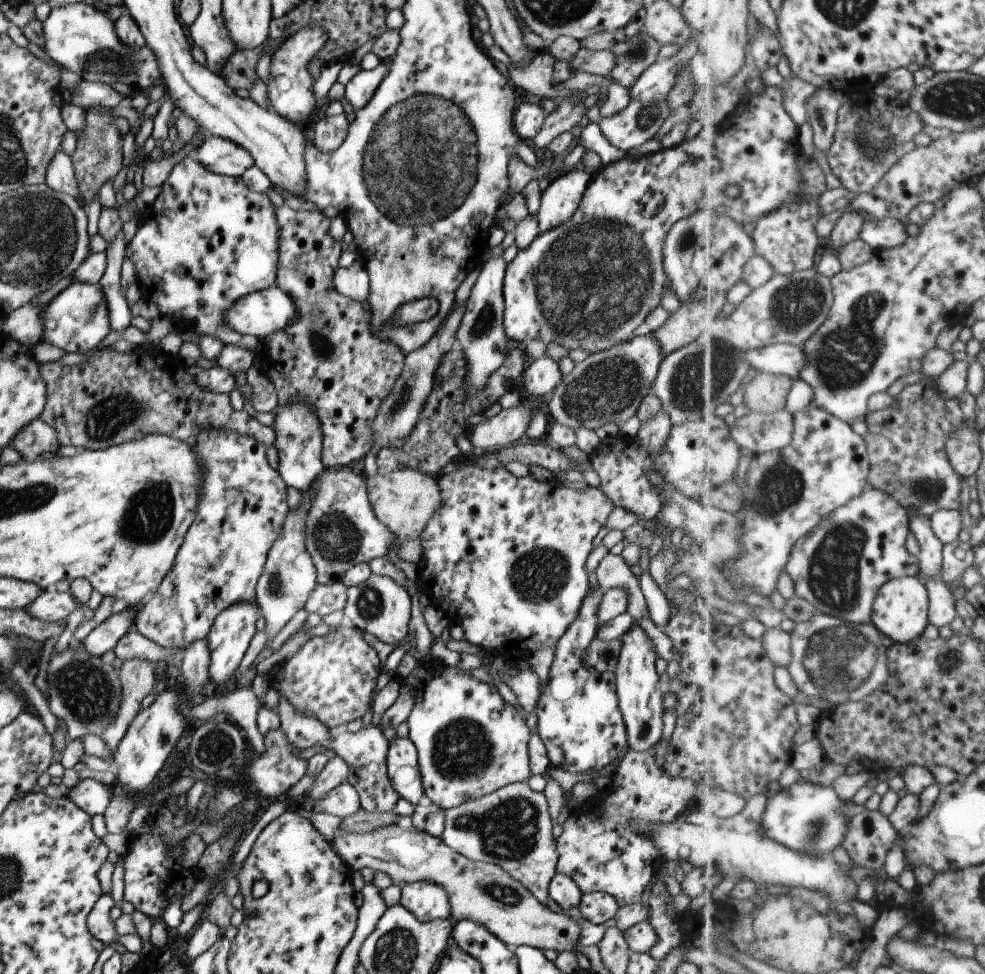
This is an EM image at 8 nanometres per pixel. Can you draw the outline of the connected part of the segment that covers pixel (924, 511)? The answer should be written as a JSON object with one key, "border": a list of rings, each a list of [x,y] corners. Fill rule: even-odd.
{"border":[[[924,378],[915,385],[908,385],[898,394],[892,405],[867,416],[870,422],[870,434],[866,436],[872,462],[870,487],[886,490],[898,498],[904,507],[915,509],[922,516],[933,517],[939,510],[962,509],[962,481],[964,476],[956,470],[948,454],[947,442],[952,433],[960,430],[964,424],[962,399],[948,398],[940,390],[936,378]]]}

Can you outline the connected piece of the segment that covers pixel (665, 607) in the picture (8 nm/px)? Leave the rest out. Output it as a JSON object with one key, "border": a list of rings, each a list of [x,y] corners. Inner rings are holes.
{"border":[[[642,571],[642,574],[639,576],[639,587],[645,596],[650,614],[649,617],[652,619],[652,622],[658,628],[665,629],[672,615],[667,596],[654,582],[649,572]]]}

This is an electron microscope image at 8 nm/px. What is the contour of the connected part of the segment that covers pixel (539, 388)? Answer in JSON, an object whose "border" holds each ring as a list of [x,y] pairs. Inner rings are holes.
{"border":[[[546,355],[526,365],[522,380],[530,396],[544,398],[553,392],[562,375],[558,363]]]}

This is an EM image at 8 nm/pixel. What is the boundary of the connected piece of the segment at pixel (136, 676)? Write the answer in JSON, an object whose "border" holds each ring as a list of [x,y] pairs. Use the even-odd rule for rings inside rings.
{"border":[[[134,658],[124,660],[119,678],[122,688],[122,702],[116,720],[104,730],[102,740],[108,746],[108,759],[118,748],[120,740],[124,738],[130,723],[136,714],[142,710],[140,702],[152,692],[157,678],[154,676],[153,663],[146,659]]]}

